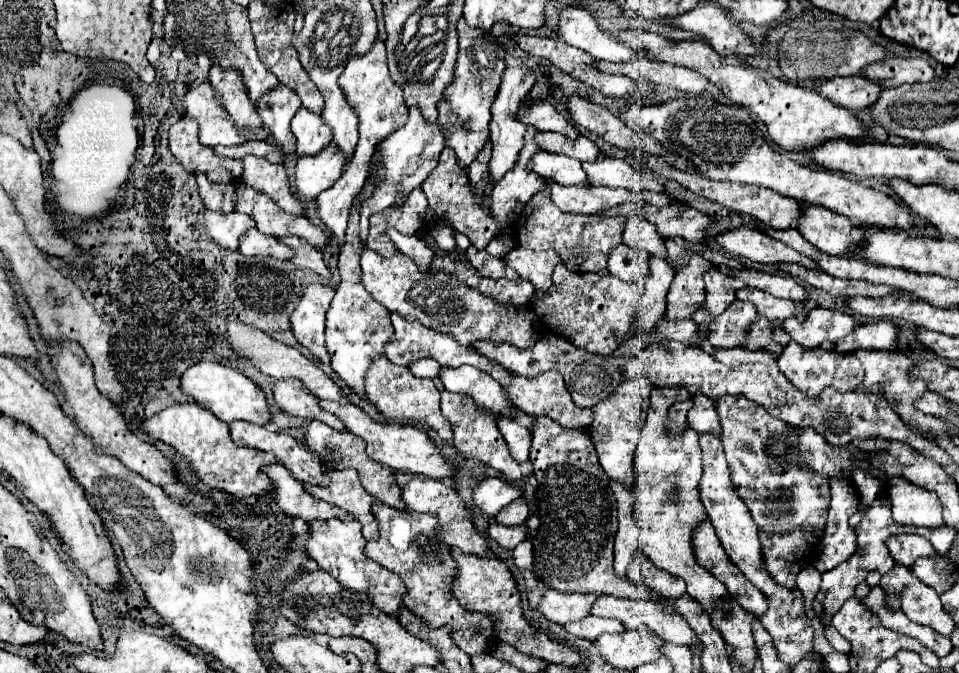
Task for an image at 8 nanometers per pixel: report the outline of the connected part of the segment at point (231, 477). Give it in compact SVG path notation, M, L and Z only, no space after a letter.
M196 404L170 406L160 414L148 418L142 424L142 430L150 438L162 440L164 444L170 444L172 448L176 448L178 454L186 456L194 466L196 474L200 476L200 480L210 488L224 490L238 498L264 496L276 490L272 486L272 480L262 472L262 468L270 464L280 464L280 460L268 452L234 444L234 440L230 438L230 426L226 422L220 422L210 410L202 406L196 406Z

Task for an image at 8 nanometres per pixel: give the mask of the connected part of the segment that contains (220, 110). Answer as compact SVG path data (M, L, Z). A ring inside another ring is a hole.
M208 82L188 90L184 104L184 116L194 118L200 124L200 142L204 146L236 146L248 140L268 138L266 126L256 130L248 130L248 126L244 130L236 128L232 118L228 118L224 106L220 106L220 100L214 96L214 88Z

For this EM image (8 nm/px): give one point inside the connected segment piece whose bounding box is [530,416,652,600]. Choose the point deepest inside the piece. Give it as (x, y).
(573, 547)

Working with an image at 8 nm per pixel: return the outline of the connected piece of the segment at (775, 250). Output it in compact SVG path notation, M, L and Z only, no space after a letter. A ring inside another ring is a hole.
M738 226L734 230L718 234L718 244L734 256L744 256L748 260L762 262L762 264L796 262L806 268L816 268L816 264L810 258L798 254L796 250L784 246L782 242L750 226Z

